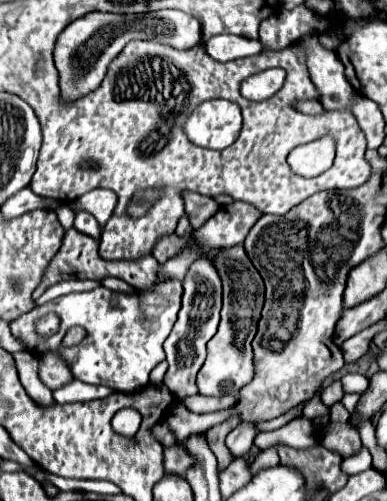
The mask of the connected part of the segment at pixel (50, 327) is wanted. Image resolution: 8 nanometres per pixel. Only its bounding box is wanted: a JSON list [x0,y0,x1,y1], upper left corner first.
[36,314,60,336]

